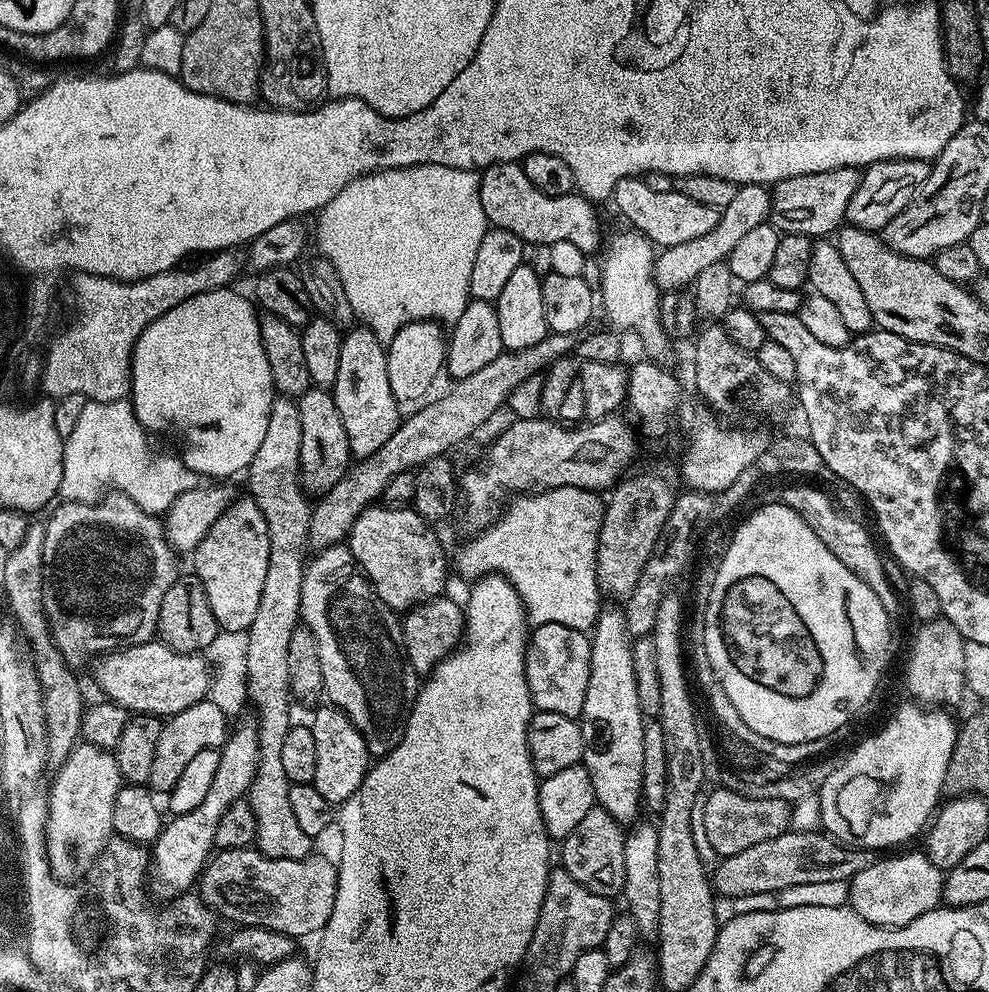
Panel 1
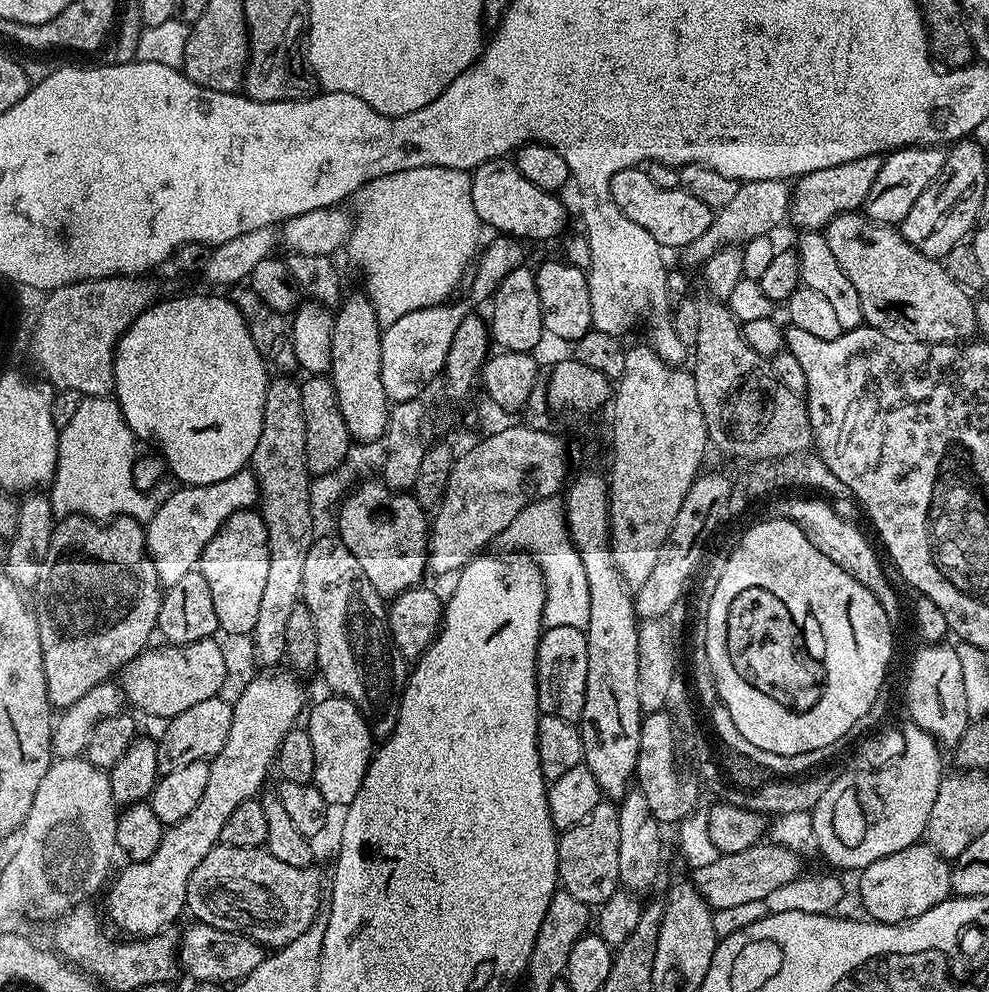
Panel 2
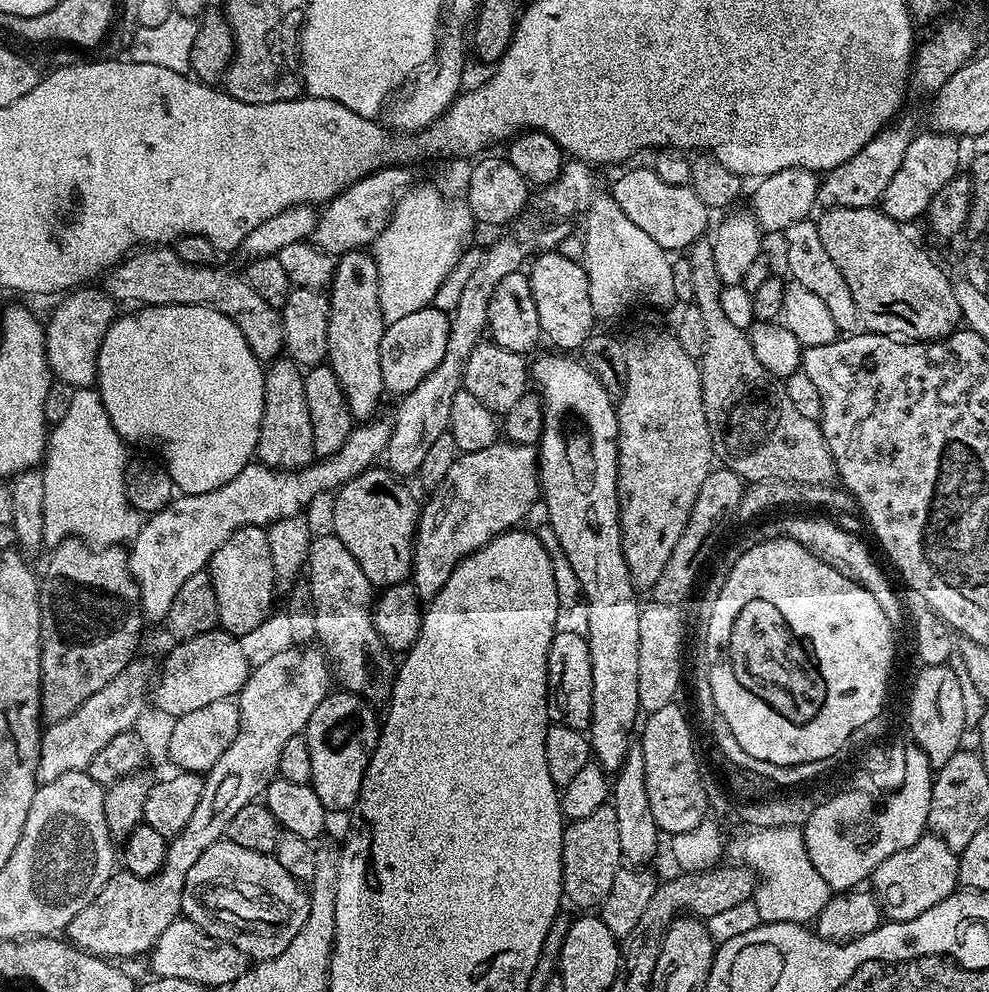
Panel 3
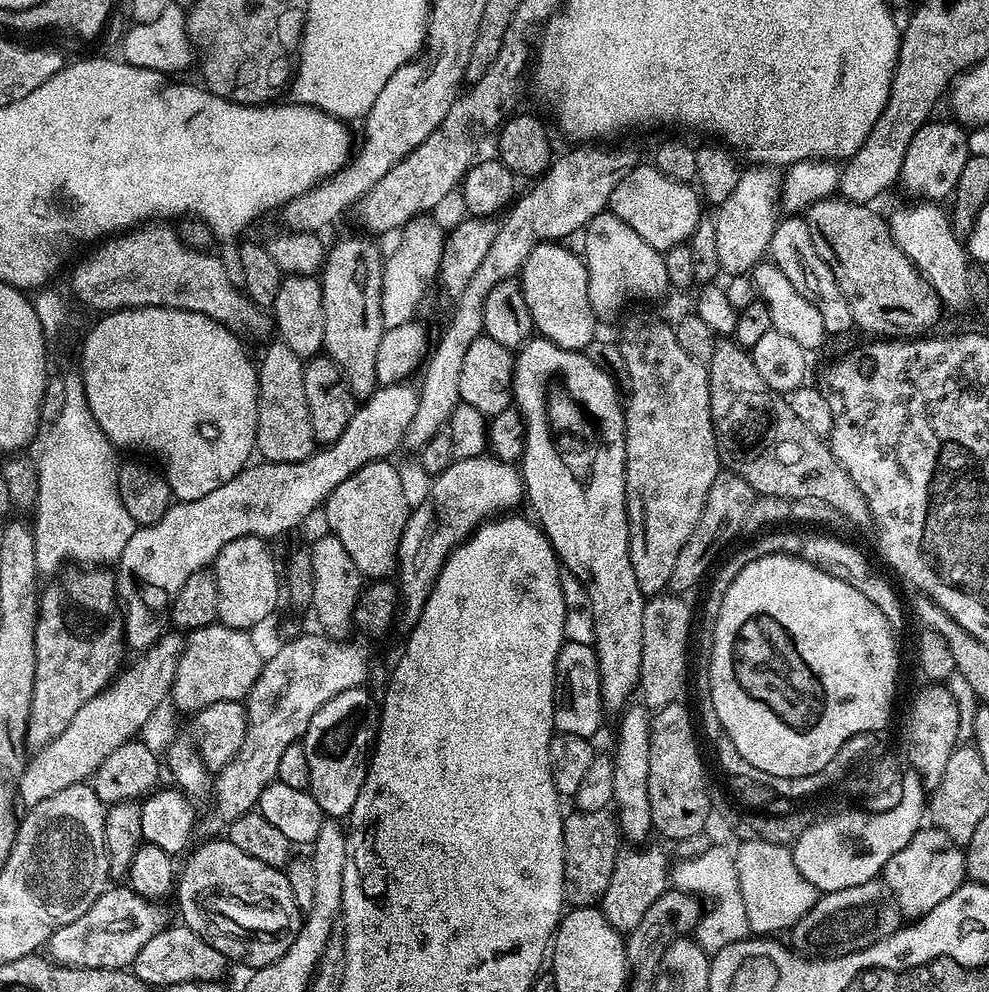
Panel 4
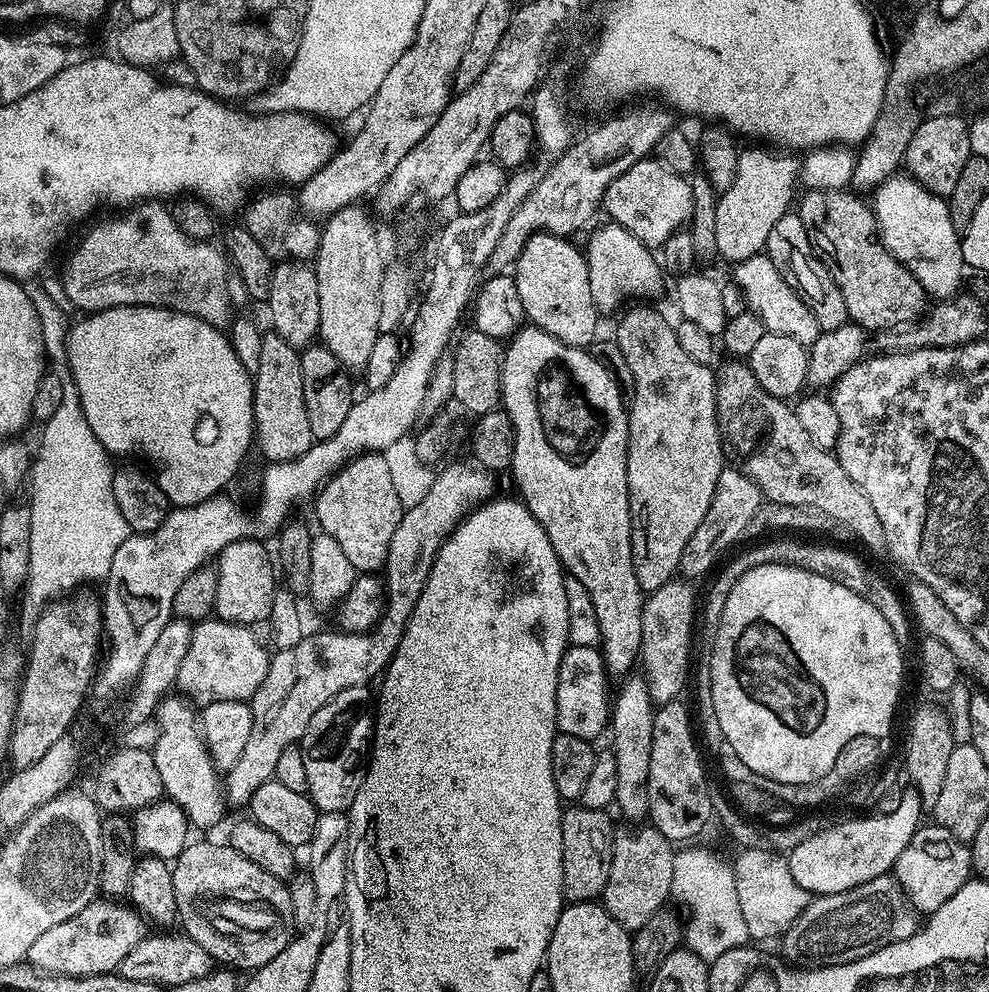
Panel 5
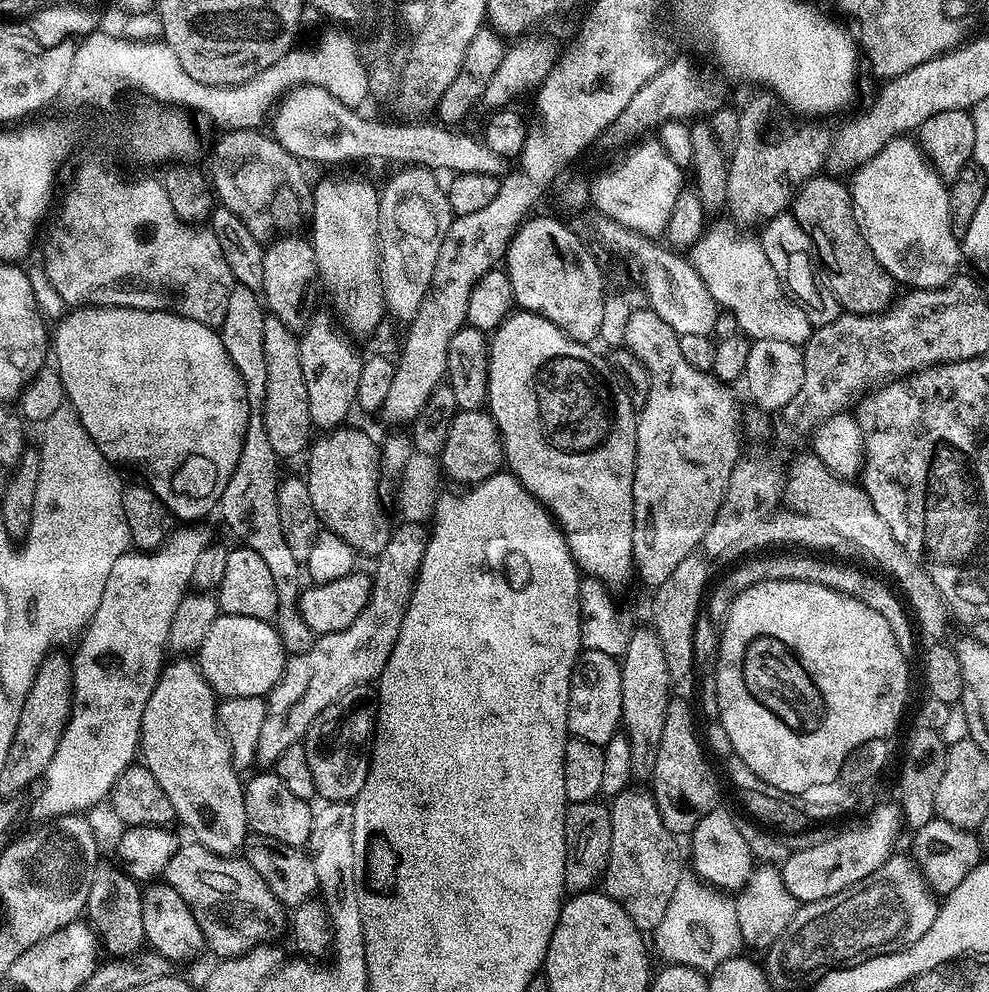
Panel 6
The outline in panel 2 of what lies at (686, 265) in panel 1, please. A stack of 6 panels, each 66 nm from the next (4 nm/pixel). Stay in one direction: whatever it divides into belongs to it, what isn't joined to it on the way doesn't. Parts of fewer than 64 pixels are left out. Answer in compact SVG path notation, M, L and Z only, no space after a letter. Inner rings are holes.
M746 180L734 194L734 199L722 206L713 215L706 234L694 238L682 249L682 256L688 264L703 266L710 254L718 254L718 250L733 246L743 246L748 240L775 233L775 228L783 220L787 221L792 206L792 188L787 180Z

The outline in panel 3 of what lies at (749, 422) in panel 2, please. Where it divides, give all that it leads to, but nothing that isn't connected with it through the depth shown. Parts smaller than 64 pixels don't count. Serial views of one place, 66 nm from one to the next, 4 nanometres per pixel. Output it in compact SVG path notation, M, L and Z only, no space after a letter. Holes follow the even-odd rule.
M701 238L696 240L690 247L686 250L686 257L690 264L691 278L694 282L694 294L693 301L694 304L700 308L702 312L703 321L706 324L706 339L705 348L702 350L698 357L698 363L700 366L700 377L702 378L702 406L706 410L706 422L708 423L708 429L712 435L712 451L714 453L715 459L719 461L723 467L728 468L731 472L736 472L740 479L749 482L761 476L792 476L796 479L802 480L824 480L828 476L835 473L836 463L832 461L832 455L830 450L826 446L824 441L824 435L820 429L819 423L810 418L806 418L794 408L794 402L790 402L790 398L786 394L783 383L777 377L771 376L766 370L766 366L762 366L762 362L758 362L758 357L754 354L754 346L750 346L748 341L748 333L743 328L734 326L734 322L730 322L730 318L726 318L726 312L722 310L722 304L720 302L720 290L721 283L718 278L718 270L714 263L714 250L712 249L711 239Z

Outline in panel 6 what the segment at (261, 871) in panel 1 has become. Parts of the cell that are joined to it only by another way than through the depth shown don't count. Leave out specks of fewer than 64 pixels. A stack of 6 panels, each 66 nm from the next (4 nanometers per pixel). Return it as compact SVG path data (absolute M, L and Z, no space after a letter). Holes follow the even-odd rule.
M195 842L181 843L176 849L174 858L170 858L168 865L164 867L163 879L178 894L182 894L182 902L194 916L194 922L198 924L198 930L204 935L204 943L207 951L213 952L216 958L230 956L242 956L252 948L271 945L280 935L286 932L286 909L278 898L262 882L262 878L243 858L232 856L220 856L216 852L206 850L206 846Z

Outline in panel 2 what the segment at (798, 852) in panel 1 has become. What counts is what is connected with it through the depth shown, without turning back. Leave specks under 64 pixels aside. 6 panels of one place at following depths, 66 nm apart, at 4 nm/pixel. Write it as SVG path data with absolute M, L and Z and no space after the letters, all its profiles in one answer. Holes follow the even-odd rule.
M761 842L734 854L720 854L717 860L708 866L695 869L690 880L713 910L743 906L759 900L767 901L768 896L778 890L778 886L786 886L786 882L796 879L796 856L797 853L789 848Z

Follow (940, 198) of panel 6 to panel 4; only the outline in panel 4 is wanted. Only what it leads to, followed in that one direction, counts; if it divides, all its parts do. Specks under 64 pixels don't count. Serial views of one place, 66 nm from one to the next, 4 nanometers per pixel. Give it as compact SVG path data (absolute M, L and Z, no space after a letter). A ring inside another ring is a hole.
M912 202L905 208L897 210L893 216L887 217L888 226L892 230L892 240L905 252L912 265L928 279L930 286L940 296L941 305L952 308L964 308L968 300L973 299L968 285L968 266L970 257L965 245L958 238L954 238L952 221L949 213L944 212L936 202Z

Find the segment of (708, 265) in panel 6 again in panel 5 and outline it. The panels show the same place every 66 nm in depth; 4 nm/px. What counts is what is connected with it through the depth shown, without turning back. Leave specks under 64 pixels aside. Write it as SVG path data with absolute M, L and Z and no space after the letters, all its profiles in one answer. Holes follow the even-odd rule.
M768 255L751 256L739 261L735 268L734 284L740 288L744 303L764 323L767 331L789 336L794 338L794 342L805 346L810 346L818 339L821 330L814 314L810 314L806 302L802 302L800 293L785 280L784 273L776 269Z

